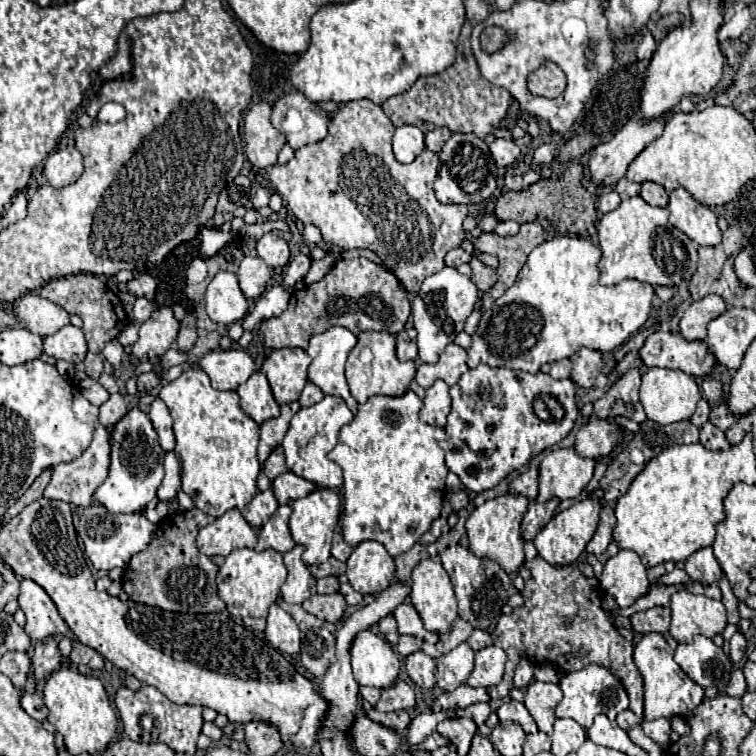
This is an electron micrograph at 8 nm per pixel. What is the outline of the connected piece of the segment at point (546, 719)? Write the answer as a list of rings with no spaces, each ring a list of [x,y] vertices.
[[[532,680],[526,688],[524,706],[528,708],[530,716],[538,724],[538,728],[546,734],[552,732],[552,724],[556,720],[554,708],[562,700],[562,690],[558,684],[548,684],[540,680]]]

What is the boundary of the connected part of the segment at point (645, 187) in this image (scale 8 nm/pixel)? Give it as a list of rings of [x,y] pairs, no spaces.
[[[644,182],[640,188],[640,196],[652,204],[652,206],[666,206],[668,204],[668,192],[654,182]]]

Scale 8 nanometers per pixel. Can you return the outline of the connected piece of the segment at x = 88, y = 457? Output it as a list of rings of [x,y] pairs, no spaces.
[[[98,426],[92,438],[92,444],[88,450],[74,462],[70,464],[58,464],[58,468],[52,470],[52,480],[44,490],[44,498],[50,500],[62,500],[74,506],[90,506],[92,504],[92,494],[94,490],[106,480],[108,476],[108,464],[110,464],[110,436],[106,436],[106,428]]]

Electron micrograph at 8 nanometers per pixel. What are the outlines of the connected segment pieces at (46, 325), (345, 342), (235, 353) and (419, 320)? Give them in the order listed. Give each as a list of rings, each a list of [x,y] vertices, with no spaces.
[[[28,292],[20,298],[16,316],[30,332],[34,332],[38,336],[50,336],[50,334],[58,332],[58,328],[62,328],[70,322],[68,312],[64,308],[60,308],[58,304],[46,300],[38,294],[32,294],[32,292]]]
[[[332,326],[326,332],[312,336],[306,352],[312,356],[308,380],[320,386],[324,394],[344,398],[348,408],[356,414],[358,404],[350,396],[350,388],[344,378],[344,362],[354,344],[356,336],[350,330],[342,326]]]
[[[230,348],[224,352],[208,352],[198,362],[184,362],[184,364],[172,366],[164,374],[164,380],[166,382],[176,380],[188,368],[202,368],[210,378],[212,388],[216,390],[236,390],[254,372],[254,362],[242,348]]]
[[[444,266],[440,272],[428,276],[422,282],[420,292],[412,300],[412,318],[414,328],[418,332],[418,354],[420,362],[434,364],[438,362],[438,354],[454,342],[454,338],[464,330],[466,318],[472,314],[478,300],[478,288],[470,276],[460,274],[456,268]]]

